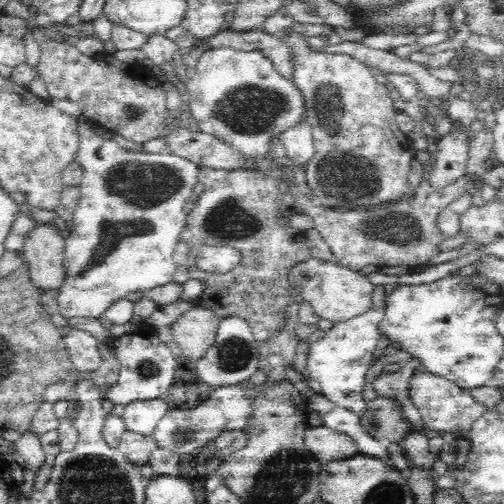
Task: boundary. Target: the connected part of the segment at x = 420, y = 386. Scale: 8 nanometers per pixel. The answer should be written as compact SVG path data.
M422 372L412 376L410 380L409 398L420 412L424 428L432 432L445 432L446 438L452 441L458 438L468 438L472 424L480 419L489 409L478 403L468 390L448 382L445 378Z

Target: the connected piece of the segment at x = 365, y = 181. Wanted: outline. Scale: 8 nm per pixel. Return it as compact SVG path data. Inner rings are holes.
M290 28L276 31L275 38L288 47L292 81L304 95L305 121L309 124L315 148L314 156L306 166L306 182L318 204L338 212L372 210L374 206L400 202L409 194L408 174L416 148L408 136L397 127L395 118L399 104L390 98L389 85L374 71L347 54L318 51L308 43L308 37Z

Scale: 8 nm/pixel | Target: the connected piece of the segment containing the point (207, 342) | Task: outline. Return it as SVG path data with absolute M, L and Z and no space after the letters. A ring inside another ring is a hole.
M196 305L170 326L172 342L182 349L182 356L196 362L214 346L220 322L214 312Z

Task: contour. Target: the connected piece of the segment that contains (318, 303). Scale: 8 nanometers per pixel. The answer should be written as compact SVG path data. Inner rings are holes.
M311 259L301 263L289 275L289 284L310 303L314 313L332 325L352 321L352 318L368 313L374 304L374 288L370 281L358 271L322 260Z

